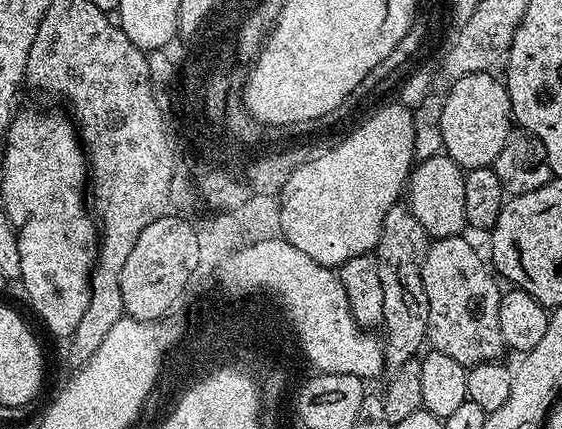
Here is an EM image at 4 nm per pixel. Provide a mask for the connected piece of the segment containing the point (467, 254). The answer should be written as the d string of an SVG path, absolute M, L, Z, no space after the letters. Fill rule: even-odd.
M459 235L431 240L422 277L428 297L426 336L429 344L434 344L431 345L433 352L452 355L452 359L469 367L479 365L481 361L496 361L503 356L504 346L500 335L500 299L503 290L498 289L499 282L484 257L482 262L481 255L464 238Z

